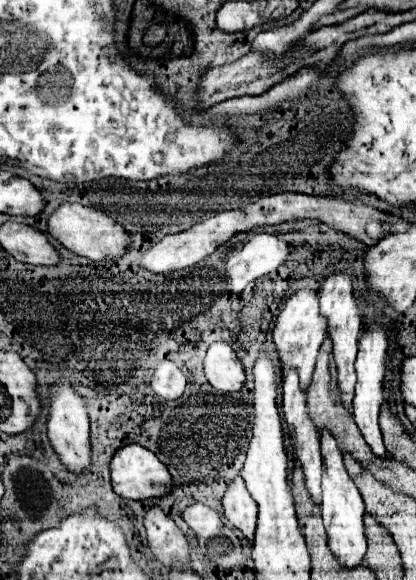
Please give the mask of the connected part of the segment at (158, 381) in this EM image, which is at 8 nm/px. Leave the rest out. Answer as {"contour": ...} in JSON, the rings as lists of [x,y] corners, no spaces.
{"contour":[[[164,360],[158,364],[158,368],[152,376],[152,388],[158,396],[162,396],[166,400],[176,400],[186,390],[186,378],[176,364]]]}

